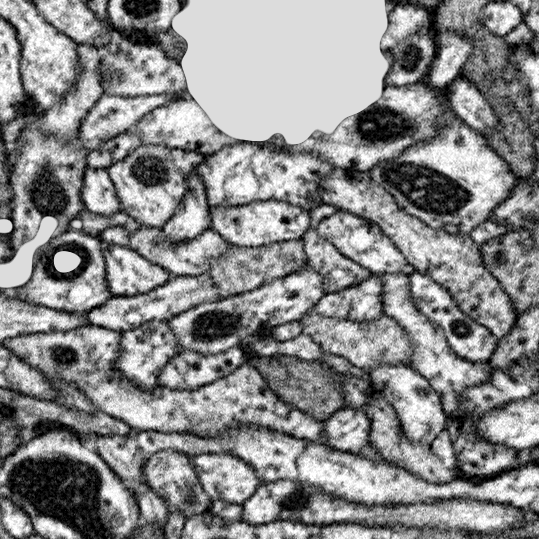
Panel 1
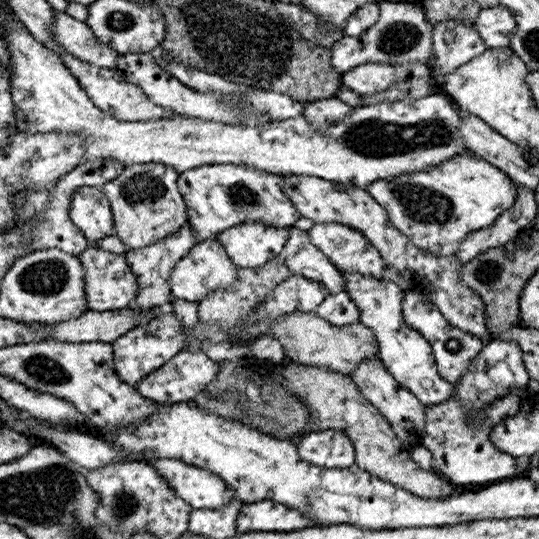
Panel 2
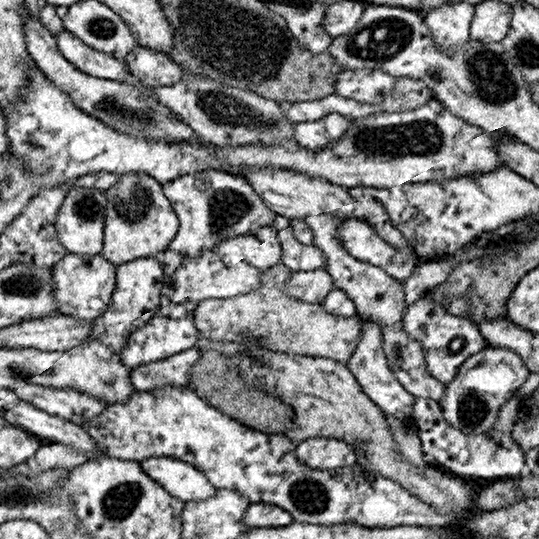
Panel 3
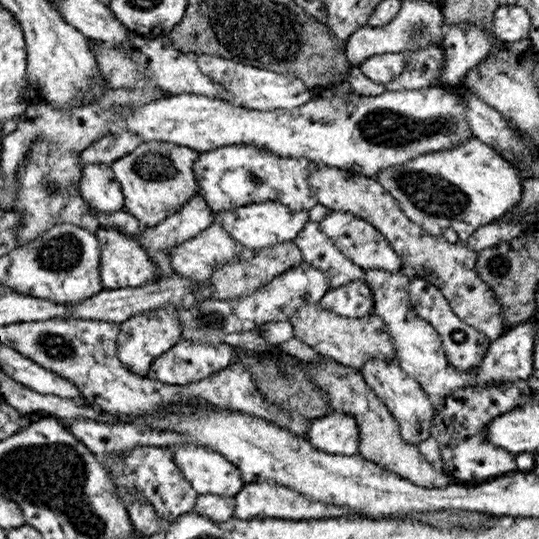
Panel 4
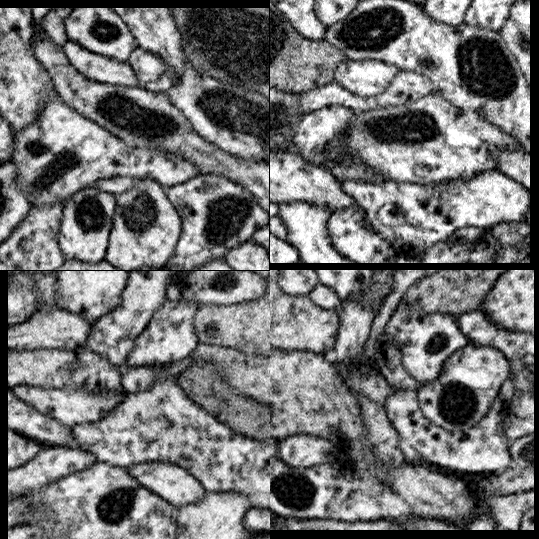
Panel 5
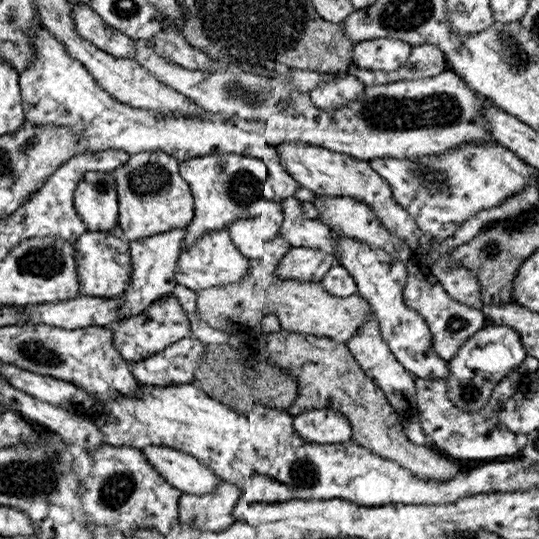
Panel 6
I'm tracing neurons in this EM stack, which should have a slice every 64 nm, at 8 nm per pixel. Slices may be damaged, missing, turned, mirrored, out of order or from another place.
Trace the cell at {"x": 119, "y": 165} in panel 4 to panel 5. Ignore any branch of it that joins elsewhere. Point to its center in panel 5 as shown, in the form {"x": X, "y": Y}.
{"x": 144, "y": 229}

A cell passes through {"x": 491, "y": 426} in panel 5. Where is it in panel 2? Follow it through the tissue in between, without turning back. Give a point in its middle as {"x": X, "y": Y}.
{"x": 462, "y": 452}

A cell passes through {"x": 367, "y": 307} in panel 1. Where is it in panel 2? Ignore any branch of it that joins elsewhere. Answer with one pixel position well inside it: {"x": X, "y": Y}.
{"x": 339, "y": 309}

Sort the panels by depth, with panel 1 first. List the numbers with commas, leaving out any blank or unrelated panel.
1, 4, 2, 6, 3, 5

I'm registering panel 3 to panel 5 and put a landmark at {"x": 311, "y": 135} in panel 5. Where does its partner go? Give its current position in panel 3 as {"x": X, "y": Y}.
{"x": 313, "y": 146}

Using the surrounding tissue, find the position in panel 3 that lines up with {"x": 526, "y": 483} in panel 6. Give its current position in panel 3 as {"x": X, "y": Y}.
{"x": 534, "y": 500}

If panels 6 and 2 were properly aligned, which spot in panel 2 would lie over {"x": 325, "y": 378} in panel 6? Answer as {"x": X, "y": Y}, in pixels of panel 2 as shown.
{"x": 323, "y": 405}

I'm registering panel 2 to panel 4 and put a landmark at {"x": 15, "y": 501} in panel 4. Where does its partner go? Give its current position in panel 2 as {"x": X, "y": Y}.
{"x": 17, "y": 525}

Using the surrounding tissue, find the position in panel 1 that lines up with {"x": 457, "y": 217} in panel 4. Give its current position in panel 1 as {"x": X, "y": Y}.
{"x": 455, "y": 212}

